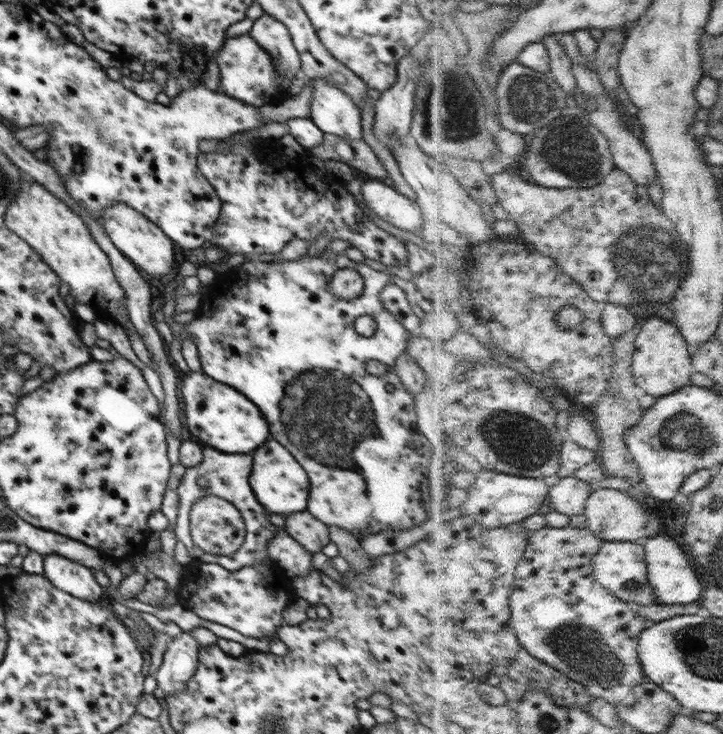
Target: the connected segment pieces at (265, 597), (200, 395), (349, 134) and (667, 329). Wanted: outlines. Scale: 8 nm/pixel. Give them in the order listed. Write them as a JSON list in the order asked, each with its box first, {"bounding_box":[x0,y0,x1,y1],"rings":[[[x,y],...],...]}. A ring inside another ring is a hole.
[{"bounding_box":[176,559,298,640],"rings":[[[264,559],[234,572],[220,565],[194,562],[184,568],[176,593],[179,604],[195,612],[202,620],[228,626],[242,636],[260,640],[276,636],[283,626],[284,609],[298,599],[294,590],[284,570],[271,559]]]},{"bounding_box":[180,371,268,454],"rings":[[[191,371],[190,375],[181,374],[180,383],[186,426],[188,432],[198,438],[198,443],[228,454],[246,454],[268,440],[268,422],[264,420],[256,404],[248,402],[248,397],[241,392],[210,378],[204,372]]]},{"bounding_box":[310,78,362,140],"rings":[[[311,78],[314,88],[310,119],[323,133],[335,134],[348,140],[362,139],[360,109],[338,86],[323,78]]]},{"bounding_box":[633,316,694,398],"rings":[[[652,316],[643,326],[636,341],[633,370],[636,382],[640,389],[644,389],[644,393],[659,398],[686,388],[692,382],[692,364],[694,362],[692,346],[674,320],[664,320],[664,318]]]}]

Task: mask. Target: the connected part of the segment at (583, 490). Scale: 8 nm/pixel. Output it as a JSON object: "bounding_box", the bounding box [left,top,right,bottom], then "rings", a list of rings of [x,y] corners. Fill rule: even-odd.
{"bounding_box":[551,475,592,516],"rings":[[[576,475],[562,477],[557,485],[551,487],[551,507],[568,516],[585,514],[592,493],[592,483]]]}

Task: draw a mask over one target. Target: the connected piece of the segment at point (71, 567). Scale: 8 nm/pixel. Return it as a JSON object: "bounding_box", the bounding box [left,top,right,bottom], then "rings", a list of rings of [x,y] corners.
{"bounding_box":[42,554,102,602],"rings":[[[49,554],[44,556],[42,573],[58,590],[66,594],[90,602],[101,600],[102,586],[87,566],[57,554]]]}

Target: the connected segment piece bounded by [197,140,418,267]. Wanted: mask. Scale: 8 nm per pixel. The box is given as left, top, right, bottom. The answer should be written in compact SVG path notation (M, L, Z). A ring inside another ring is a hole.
M248 140L244 146L236 144L232 152L200 154L198 170L220 197L220 217L208 232L208 244L219 246L229 255L242 254L249 258L253 254L279 254L293 238L314 243L321 234L329 234L331 241L346 240L370 260L379 260L387 266L415 266L418 261L417 247L409 247L380 229L378 221L361 207L357 197L341 189L329 175L314 174L311 158L311 154L299 158L286 156L275 140L266 140L264 149L258 140ZM266 152L274 153L278 160L268 160Z

